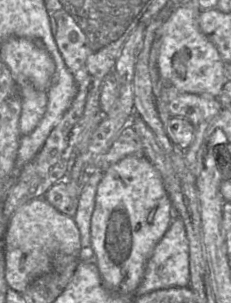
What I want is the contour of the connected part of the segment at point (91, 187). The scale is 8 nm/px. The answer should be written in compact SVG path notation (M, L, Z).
M96 168L86 180L79 196L79 204L74 221L80 231L81 250L79 260L95 262L95 254L91 247L91 216L95 207L95 196L104 171Z

